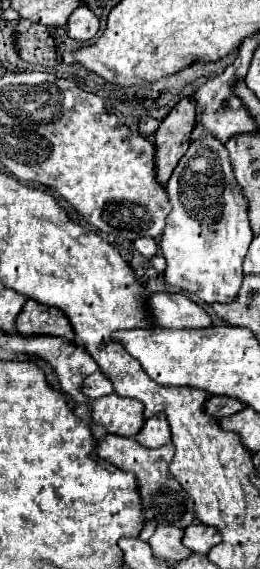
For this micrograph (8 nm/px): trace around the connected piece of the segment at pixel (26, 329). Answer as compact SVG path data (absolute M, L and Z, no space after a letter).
M32 299L26 301L24 311L18 315L16 327L22 337L52 335L52 337L62 337L62 339L74 343L74 329L70 325L68 317L54 307L38 305Z

